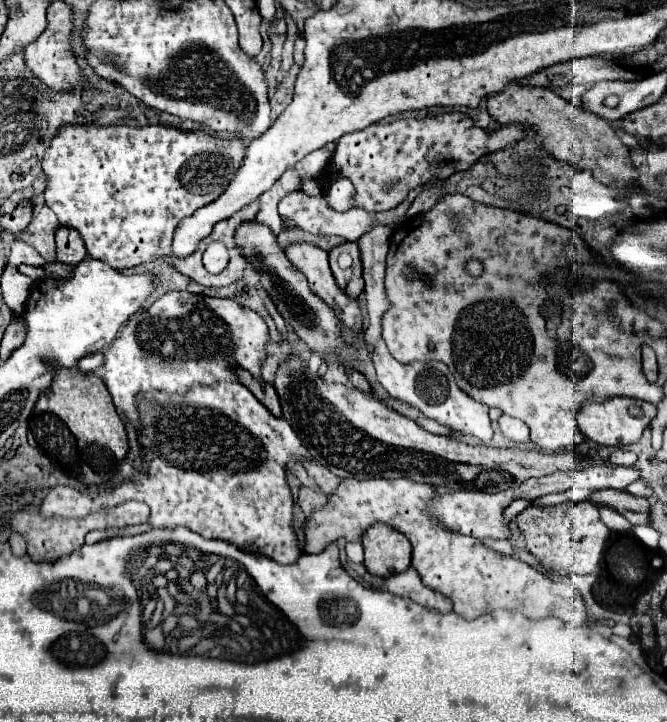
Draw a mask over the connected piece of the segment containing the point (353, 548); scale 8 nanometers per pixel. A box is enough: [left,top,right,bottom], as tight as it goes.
[346,542,364,564]

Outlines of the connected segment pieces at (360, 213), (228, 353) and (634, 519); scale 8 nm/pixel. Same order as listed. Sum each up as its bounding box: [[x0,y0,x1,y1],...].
[[278,188,376,242],[102,292,270,430],[590,490,648,524]]

